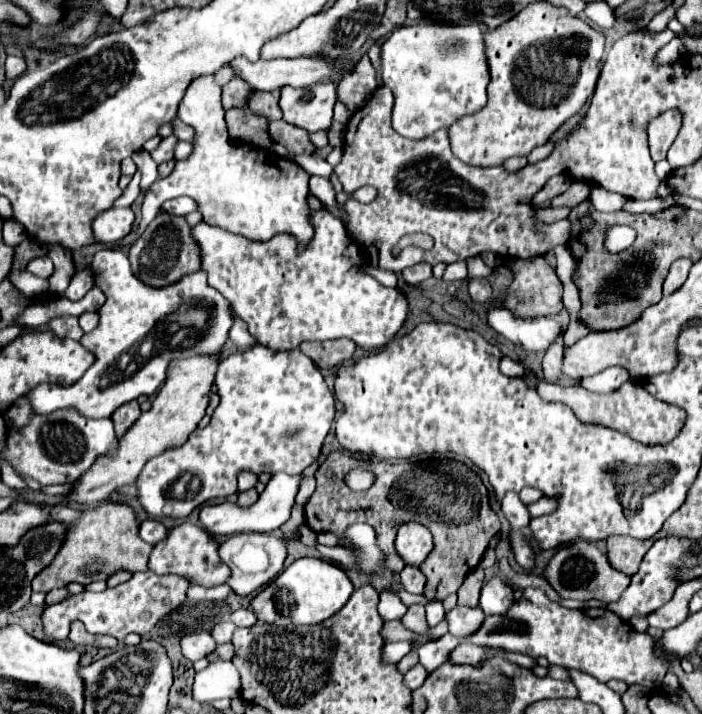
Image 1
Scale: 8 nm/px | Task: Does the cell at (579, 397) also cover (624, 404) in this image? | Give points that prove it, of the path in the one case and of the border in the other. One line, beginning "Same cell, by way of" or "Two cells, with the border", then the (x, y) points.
Same cell, by way of (620, 401)

